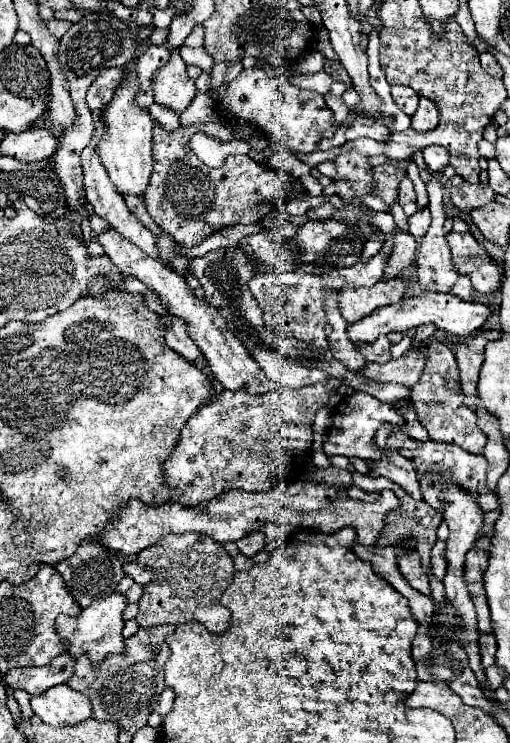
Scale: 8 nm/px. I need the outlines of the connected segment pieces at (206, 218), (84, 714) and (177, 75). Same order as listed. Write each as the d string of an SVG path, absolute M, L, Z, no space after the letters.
M154 121L154 139L152 139L152 155L154 155L154 179L150 179L148 183L148 191L144 193L144 203L146 209L150 213L150 217L162 227L162 231L170 233L180 245L184 247L194 247L200 245L210 233L218 231L220 227L228 227L228 225L248 225L248 223L258 223L262 221L270 211L280 209L282 203L290 197L296 197L302 193L302 185L298 179L272 169L272 167L264 167L256 161L252 161L248 155L230 155L224 163L222 169L212 169L208 165L204 165L190 149L188 139L190 135L194 135L196 131L204 131L210 133L222 141L232 141L234 133L232 133L232 125L228 121L210 121L210 123L202 123L202 125L182 125L178 131L166 131L158 121Z
M56 685L42 695L30 697L34 713L48 725L76 725L92 715L88 697L70 685Z
M178 51L172 53L172 61L168 61L164 69L158 69L152 79L152 87L154 101L170 107L176 113L182 113L198 93L194 79L188 77L186 63L182 61Z

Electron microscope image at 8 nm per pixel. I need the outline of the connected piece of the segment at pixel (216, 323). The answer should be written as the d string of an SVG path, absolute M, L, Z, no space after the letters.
M108 229L108 231L100 233L98 241L104 247L104 253L120 269L120 273L126 273L126 275L132 275L132 277L138 277L140 281L144 281L148 287L154 289L154 293L160 295L160 301L172 311L172 315L176 315L176 317L180 317L188 323L188 331L192 333L192 339L202 349L214 377L226 389L230 389L230 391L248 391L248 393L262 395L262 393L268 393L268 391L274 391L274 389L280 387L274 381L268 381L264 371L252 359L250 351L226 327L226 321L220 317L220 313L216 313L216 307L208 305L204 299L198 299L194 295L194 291L186 285L184 277L180 277L176 271L168 269L168 265L162 265L158 259L146 255L140 247L126 241L116 229Z

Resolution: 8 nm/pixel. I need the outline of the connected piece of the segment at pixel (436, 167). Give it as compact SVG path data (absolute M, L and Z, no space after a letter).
M436 145L424 149L424 161L432 171L440 171L450 163L448 161L448 151L444 147L436 147Z

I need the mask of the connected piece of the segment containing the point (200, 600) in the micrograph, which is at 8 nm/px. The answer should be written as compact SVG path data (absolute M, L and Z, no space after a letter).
M170 533L140 551L138 563L146 565L148 569L160 569L164 575L164 579L160 575L156 581L144 585L144 595L138 601L140 611L136 617L140 627L163 624L178 626L188 621L198 621L210 633L224 633L230 629L232 613L220 603L220 597L228 585L232 585L232 577L238 571L234 569L232 557L218 541L212 541L212 537L204 533Z

